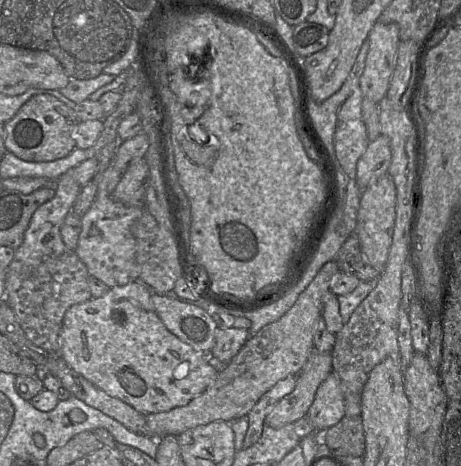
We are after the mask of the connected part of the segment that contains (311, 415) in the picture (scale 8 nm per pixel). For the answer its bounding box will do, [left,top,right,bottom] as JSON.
[307,372,345,433]

